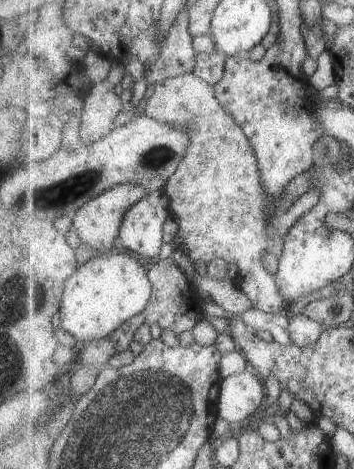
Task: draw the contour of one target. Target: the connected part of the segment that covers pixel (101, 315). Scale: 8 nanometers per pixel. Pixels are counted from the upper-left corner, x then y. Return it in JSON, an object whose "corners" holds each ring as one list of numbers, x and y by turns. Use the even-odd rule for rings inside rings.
{"corners":[[111,253,100,255,88,263,80,265,76,273,65,283,65,298,59,312,61,333,68,339,75,339,81,345,88,345,97,340,112,335,129,319,144,312,145,307,152,300,152,282,147,277,147,269,127,253]]}

